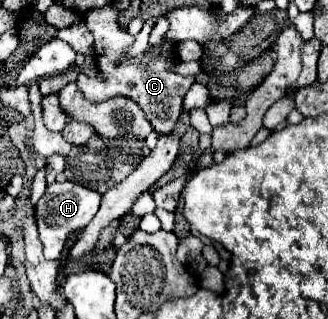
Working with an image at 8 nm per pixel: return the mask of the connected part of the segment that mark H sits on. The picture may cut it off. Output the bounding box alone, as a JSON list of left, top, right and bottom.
[35,181,101,259]

